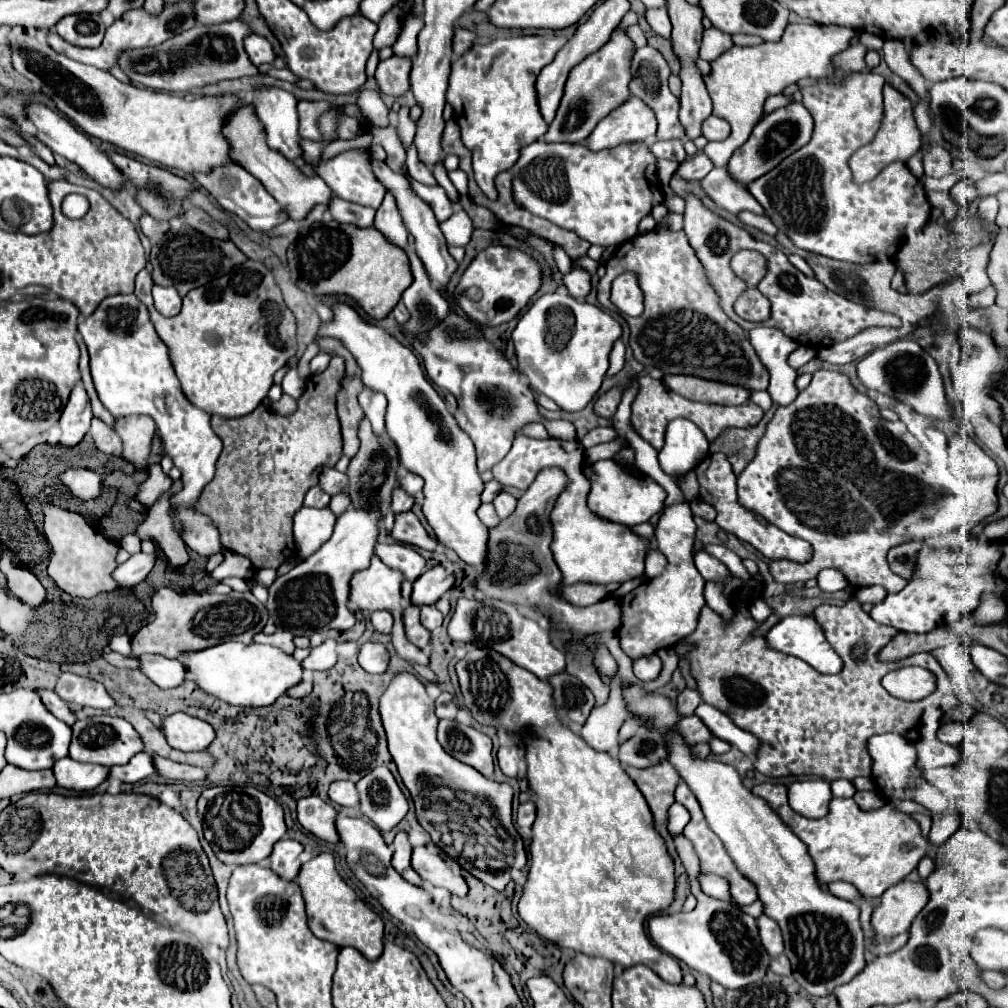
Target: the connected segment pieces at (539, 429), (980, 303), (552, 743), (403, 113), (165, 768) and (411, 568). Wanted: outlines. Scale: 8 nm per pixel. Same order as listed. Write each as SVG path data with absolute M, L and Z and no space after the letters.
M539 422L525 425L522 429L522 433L528 437L536 439L546 439L549 437L546 428Z
M990 285L978 293L972 293L970 295L970 305L972 307L988 307L988 305L994 305L994 297L996 297L996 289Z
M472 649L456 665L464 705L482 725L494 725L506 731L532 727L538 735L526 739L528 783L538 795L536 821L532 825L530 869L518 901L518 915L540 937L558 947L574 949L588 957L602 957L622 969L632 965L648 965L668 983L682 983L682 971L674 957L656 949L646 933L646 921L668 909L674 901L674 861L664 839L654 829L650 807L640 789L628 779L622 765L608 753L600 753L584 739L574 735L558 721L552 705L552 687L534 673L514 665L506 657L490 649Z
M402 107L398 113L398 137L400 137L404 149L408 149L412 145L414 133L416 133L416 123L408 117L408 109Z
M152 755L154 763L156 763L156 771L158 775L172 779L172 781L202 781L206 777L206 769L202 767L194 767L194 765L184 765L184 763L176 763L158 755Z
M378 543L376 545L376 555L392 569L398 569L404 579L410 583L416 581L424 573L424 557L412 547L404 543Z

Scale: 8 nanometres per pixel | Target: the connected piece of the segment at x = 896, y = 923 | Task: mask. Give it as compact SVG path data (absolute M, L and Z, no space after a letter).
M900 881L890 887L882 897L880 905L872 913L872 943L892 939L892 935L906 933L914 917L922 911L928 901L928 891L922 883Z

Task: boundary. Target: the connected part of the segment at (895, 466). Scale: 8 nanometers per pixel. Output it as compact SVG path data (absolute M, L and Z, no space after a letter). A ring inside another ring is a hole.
M816 371L812 383L800 391L790 405L778 407L768 423L766 435L758 443L756 457L738 475L738 503L788 535L796 535L812 545L812 559L806 563L792 563L788 559L768 561L768 571L776 583L806 583L808 579L814 579L822 567L836 567L846 575L852 587L882 585L888 593L898 593L906 587L906 581L888 569L886 553L890 547L914 539L930 539L954 529L970 531L984 521L984 517L996 511L998 475L956 481L960 483L952 485L950 481L946 487L946 473L930 471L926 451L920 447L916 437L910 433L892 433L890 423L878 415L876 403L868 395L858 393L846 375L838 371ZM952 495L954 507L958 507L954 515L956 521L948 521L948 515L944 515L946 521L936 519L946 507L946 503L938 503L938 497L942 501L952 501Z

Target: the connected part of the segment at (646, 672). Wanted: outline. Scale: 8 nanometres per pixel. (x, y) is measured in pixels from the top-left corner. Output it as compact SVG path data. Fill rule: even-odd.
M650 655L650 657L642 657L634 661L634 675L640 681L654 681L658 679L662 671L662 661L658 655Z

